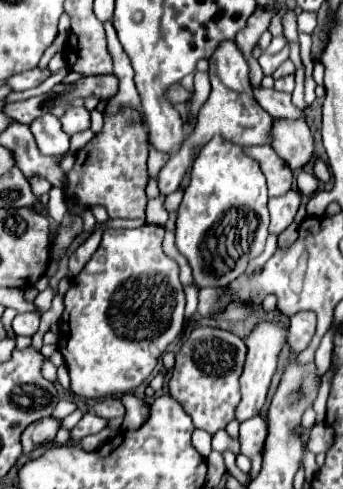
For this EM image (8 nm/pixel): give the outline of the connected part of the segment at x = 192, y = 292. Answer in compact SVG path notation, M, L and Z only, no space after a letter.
M188 285L184 287L186 306L185 306L185 314L184 314L185 322L184 322L184 327L182 332L184 332L184 330L186 329L189 319L197 309L198 291L199 289L195 285Z

